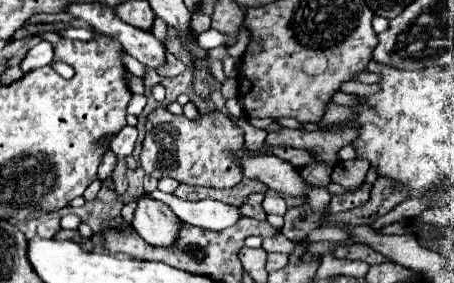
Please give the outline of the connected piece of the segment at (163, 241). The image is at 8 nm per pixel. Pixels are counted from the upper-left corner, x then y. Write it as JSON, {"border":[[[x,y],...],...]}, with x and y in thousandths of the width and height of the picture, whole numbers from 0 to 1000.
{"border":[[[315,700],[315,714],[302,714],[293,806],[324,862],[359,876],[385,869],[399,799],[403,784],[377,749],[368,721],[341,714],[333,700]]]}

